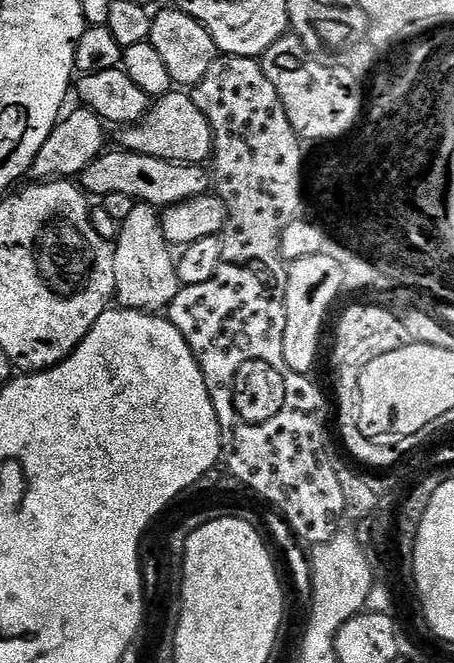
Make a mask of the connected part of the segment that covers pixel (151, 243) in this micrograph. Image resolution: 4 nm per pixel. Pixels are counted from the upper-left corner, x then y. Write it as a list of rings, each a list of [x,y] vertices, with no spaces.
[[[136,202],[128,217],[119,225],[119,235],[114,241],[114,300],[121,308],[160,314],[180,293],[182,285],[176,273],[174,252],[164,236],[160,218],[161,213],[151,204]]]

